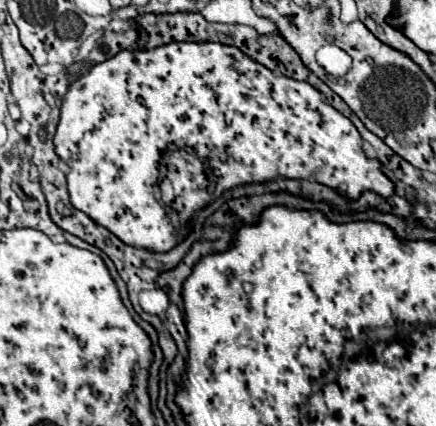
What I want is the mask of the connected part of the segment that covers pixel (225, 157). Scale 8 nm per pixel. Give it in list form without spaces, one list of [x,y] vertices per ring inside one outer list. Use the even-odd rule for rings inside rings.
[[[206,41],[206,43],[170,43],[170,45],[162,45],[162,47],[148,49],[148,51],[120,51],[112,59],[94,65],[88,71],[88,75],[78,77],[70,85],[68,93],[64,95],[62,115],[60,115],[58,131],[54,137],[54,145],[56,145],[58,157],[68,165],[66,177],[68,177],[70,203],[78,211],[82,211],[90,219],[94,219],[98,225],[112,231],[122,243],[150,249],[154,253],[170,251],[178,243],[182,243],[190,233],[190,225],[192,225],[190,221],[192,221],[196,211],[208,207],[226,189],[234,189],[234,187],[246,185],[246,183],[264,183],[264,181],[274,181],[278,177],[286,177],[286,179],[316,177],[318,183],[338,191],[340,195],[344,195],[352,201],[356,201],[364,191],[372,191],[384,199],[394,195],[394,181],[390,181],[384,175],[382,163],[378,159],[366,157],[364,147],[362,147],[362,137],[360,137],[358,129],[354,127],[354,123],[348,117],[344,117],[340,111],[336,111],[330,103],[326,103],[320,91],[316,91],[312,85],[308,85],[304,81],[274,75],[270,69],[266,69],[264,65],[258,65],[254,59],[244,55],[238,47],[228,47],[228,45],[212,43],[212,41]],[[340,185],[346,185],[346,191],[340,191]]]

